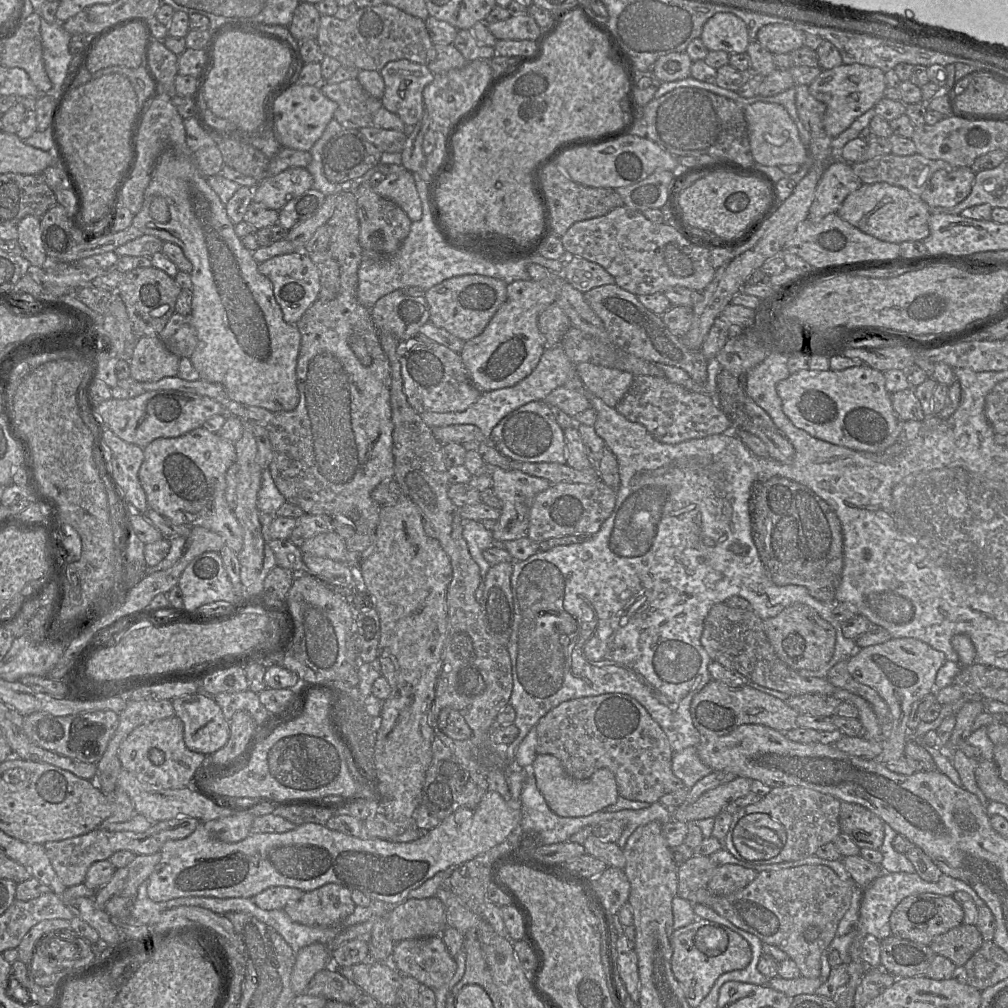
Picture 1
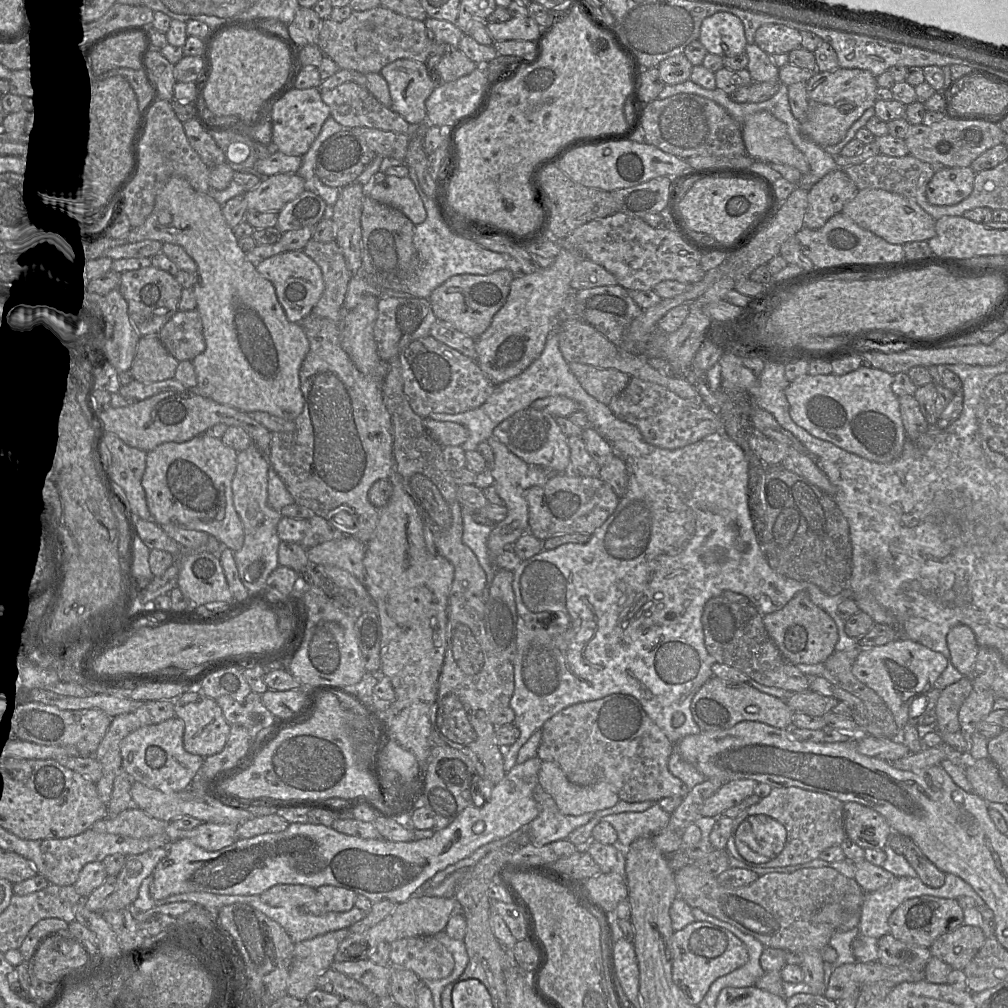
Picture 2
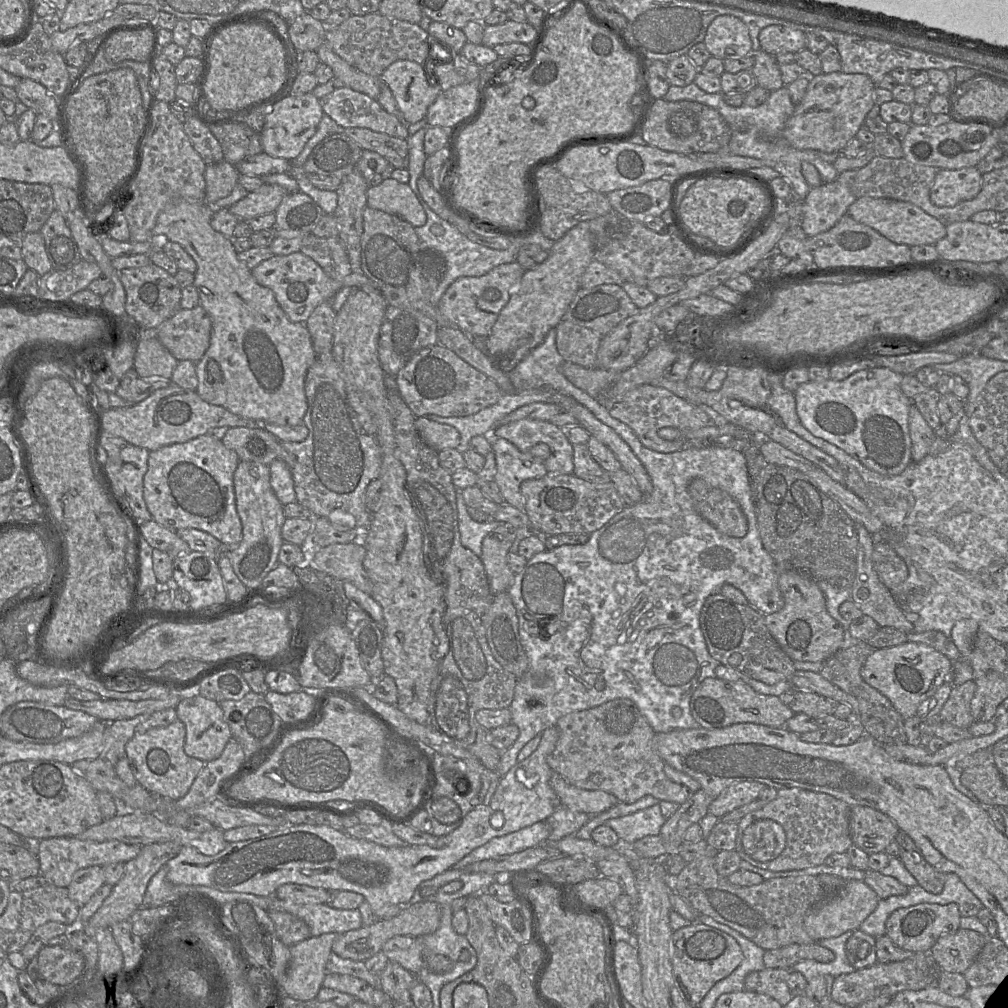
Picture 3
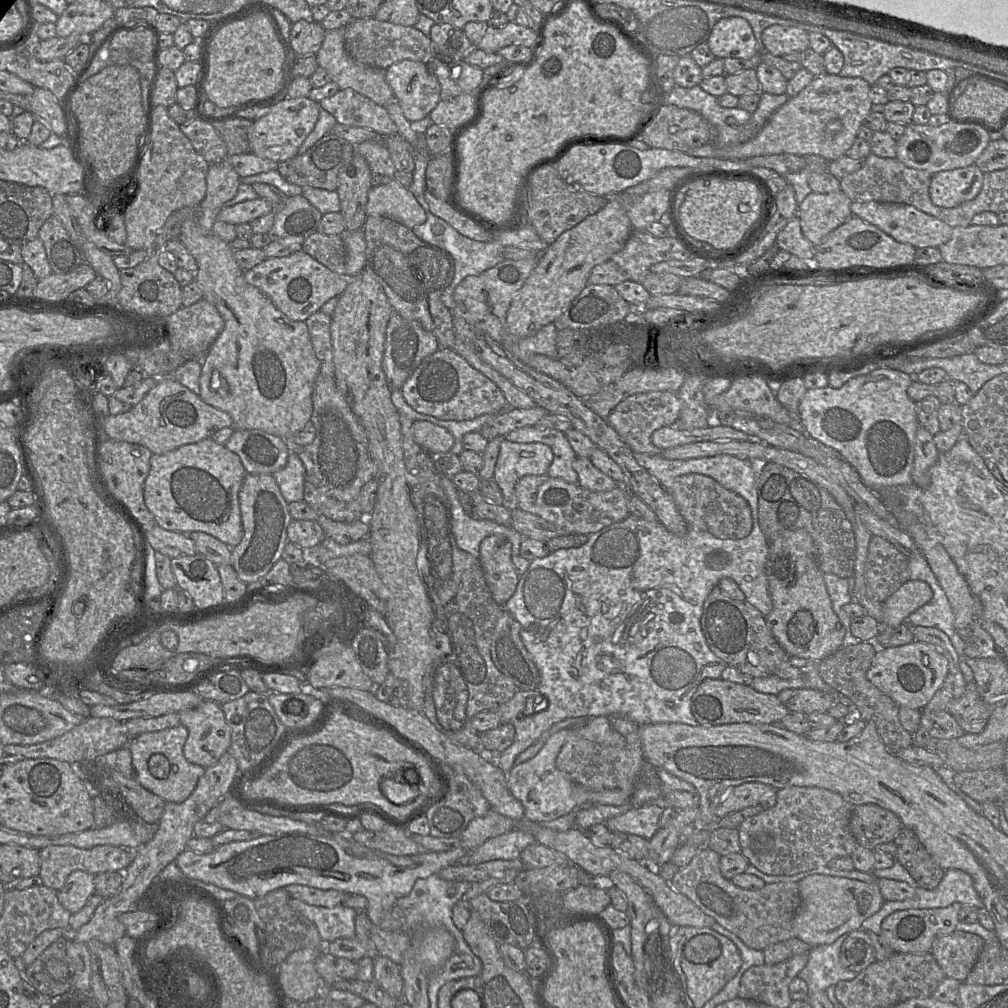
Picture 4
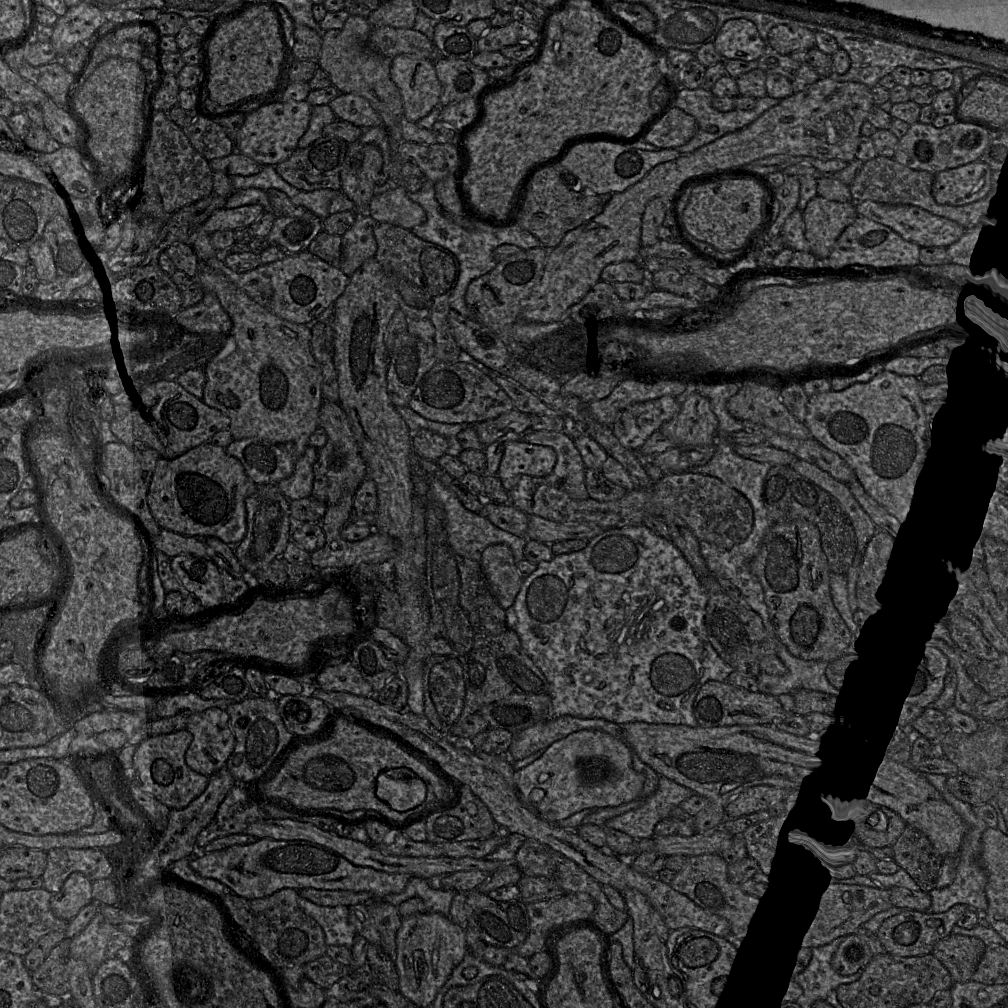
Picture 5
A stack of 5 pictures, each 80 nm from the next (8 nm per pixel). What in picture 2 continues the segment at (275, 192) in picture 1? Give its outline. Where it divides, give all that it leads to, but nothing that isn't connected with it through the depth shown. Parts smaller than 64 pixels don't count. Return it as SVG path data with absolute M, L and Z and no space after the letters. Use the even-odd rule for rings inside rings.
M297 173L263 177L256 188L245 192L247 211L279 212L303 191L304 180Z

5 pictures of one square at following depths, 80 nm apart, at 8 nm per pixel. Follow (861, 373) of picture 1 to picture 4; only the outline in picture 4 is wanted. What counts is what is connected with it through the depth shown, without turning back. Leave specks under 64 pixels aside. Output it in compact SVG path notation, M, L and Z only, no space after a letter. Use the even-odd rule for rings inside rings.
M879 368L848 380L838 389L829 385L825 388L809 389L799 405L801 422L813 438L839 452L873 491L908 485L913 483L914 442L919 428L915 402L907 394L907 389L914 380L915 376L899 370Z

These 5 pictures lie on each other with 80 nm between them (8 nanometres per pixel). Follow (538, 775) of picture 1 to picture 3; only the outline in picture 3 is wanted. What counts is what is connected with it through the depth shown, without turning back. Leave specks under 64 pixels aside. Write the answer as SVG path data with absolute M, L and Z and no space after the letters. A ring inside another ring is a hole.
M553 771L550 785L557 794L562 805L572 811L586 814L599 814L618 803L617 798L603 790L587 790L577 788Z

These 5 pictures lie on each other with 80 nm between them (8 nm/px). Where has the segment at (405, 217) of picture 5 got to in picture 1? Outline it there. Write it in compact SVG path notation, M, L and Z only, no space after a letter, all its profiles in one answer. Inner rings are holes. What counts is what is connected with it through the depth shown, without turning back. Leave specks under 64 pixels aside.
M405 169L400 173L389 174L373 189L378 195L400 206L412 222L421 220L422 202L412 172Z

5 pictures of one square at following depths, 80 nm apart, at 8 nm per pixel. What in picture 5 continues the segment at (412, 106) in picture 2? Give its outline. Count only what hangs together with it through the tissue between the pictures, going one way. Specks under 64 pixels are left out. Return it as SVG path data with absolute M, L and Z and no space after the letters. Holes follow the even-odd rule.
M398 55L391 60L390 78L403 101L403 116L416 123L439 106L442 86L434 62L410 55Z

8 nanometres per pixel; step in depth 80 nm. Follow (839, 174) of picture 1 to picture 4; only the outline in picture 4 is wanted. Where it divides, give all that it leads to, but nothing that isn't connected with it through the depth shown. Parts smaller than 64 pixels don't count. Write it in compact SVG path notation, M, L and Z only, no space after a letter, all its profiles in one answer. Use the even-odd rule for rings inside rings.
M842 191L810 193L798 208L803 235L814 246L820 245L851 216L852 200Z

